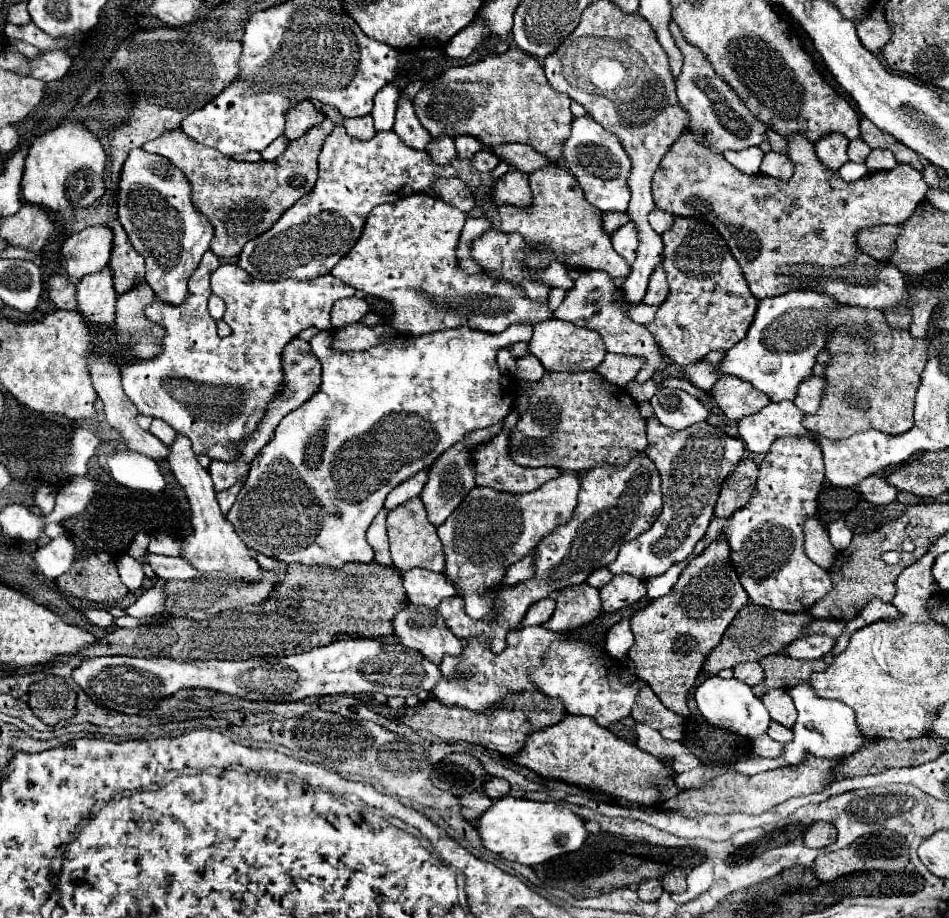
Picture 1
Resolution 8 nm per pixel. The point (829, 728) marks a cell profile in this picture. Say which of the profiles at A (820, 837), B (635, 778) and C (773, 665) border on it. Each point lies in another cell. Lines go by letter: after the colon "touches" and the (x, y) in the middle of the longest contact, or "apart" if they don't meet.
A: apart
B: touches (676, 783)
C: touches (797, 685)

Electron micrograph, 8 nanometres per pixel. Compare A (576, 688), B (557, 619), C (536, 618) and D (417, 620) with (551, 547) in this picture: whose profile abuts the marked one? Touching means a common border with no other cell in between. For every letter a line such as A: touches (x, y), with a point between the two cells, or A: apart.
A: touches (490, 647)
B: touches (571, 585)
C: touches (529, 608)
D: touches (448, 627)

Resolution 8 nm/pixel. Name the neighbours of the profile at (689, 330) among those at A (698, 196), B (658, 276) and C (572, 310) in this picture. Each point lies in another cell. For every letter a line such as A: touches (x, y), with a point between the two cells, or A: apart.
A: touches (727, 247)
B: touches (666, 282)
C: touches (657, 343)

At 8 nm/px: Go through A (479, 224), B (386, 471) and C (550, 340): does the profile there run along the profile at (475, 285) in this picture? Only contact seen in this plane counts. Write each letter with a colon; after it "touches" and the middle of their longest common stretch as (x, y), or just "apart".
A: touches (456, 249)
B: touches (446, 329)
C: touches (543, 321)

